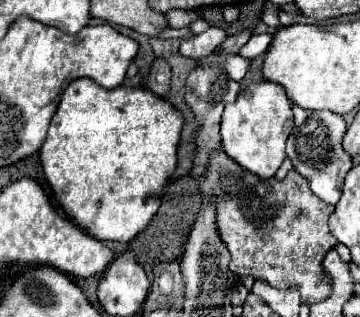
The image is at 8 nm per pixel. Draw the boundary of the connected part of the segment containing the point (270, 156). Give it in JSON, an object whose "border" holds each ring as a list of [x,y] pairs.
{"border":[[[271,81],[247,85],[233,103],[225,105],[221,119],[223,151],[251,173],[269,179],[285,159],[285,141],[293,129],[293,103],[285,89]]]}

